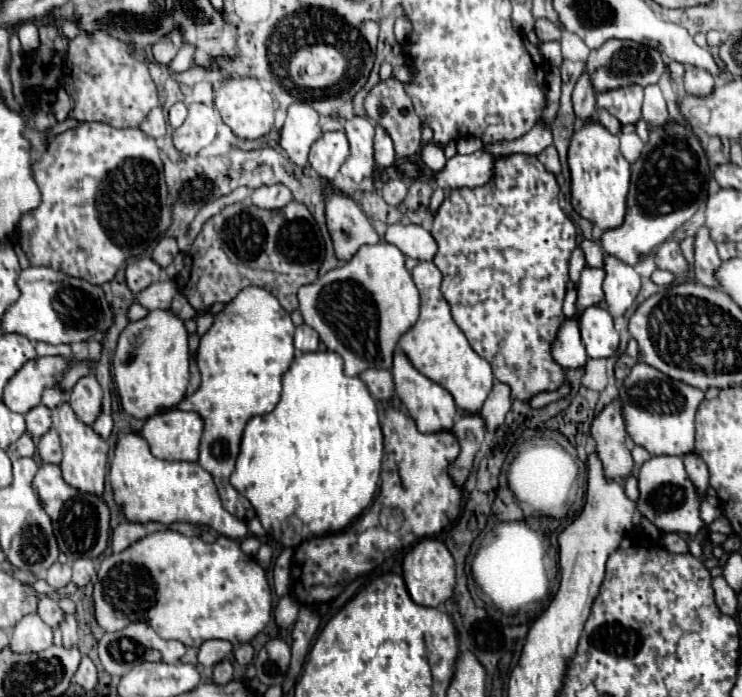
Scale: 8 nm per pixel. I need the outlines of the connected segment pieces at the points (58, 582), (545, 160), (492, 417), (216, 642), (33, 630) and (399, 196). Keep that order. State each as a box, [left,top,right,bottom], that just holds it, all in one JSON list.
[[46,563,70,589],[538,145,560,175],[480,381,512,429],[198,639,232,665],[10,613,52,651],[382,177,408,205]]

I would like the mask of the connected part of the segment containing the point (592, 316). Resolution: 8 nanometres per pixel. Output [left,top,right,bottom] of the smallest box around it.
[580,305,620,357]

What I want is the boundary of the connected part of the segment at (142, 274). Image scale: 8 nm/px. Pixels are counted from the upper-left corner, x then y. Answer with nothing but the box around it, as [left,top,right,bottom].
[126,259,162,293]

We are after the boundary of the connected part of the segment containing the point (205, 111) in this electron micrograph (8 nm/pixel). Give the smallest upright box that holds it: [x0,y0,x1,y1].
[174,103,218,155]

